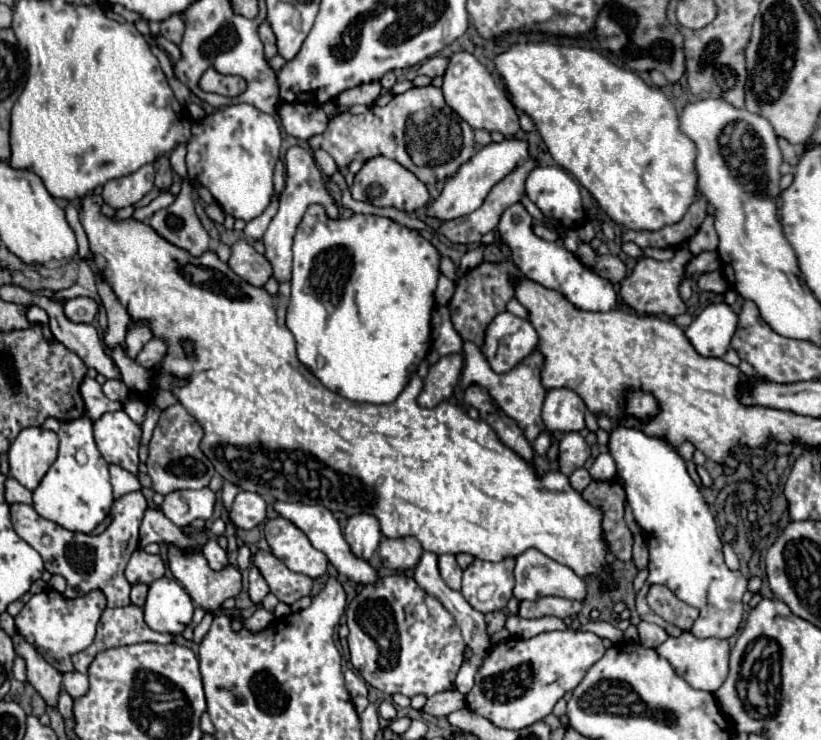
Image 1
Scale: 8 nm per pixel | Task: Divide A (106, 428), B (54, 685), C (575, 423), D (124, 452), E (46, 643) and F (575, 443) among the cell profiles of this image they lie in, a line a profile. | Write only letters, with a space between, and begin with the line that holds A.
A D
B
C
E
F

